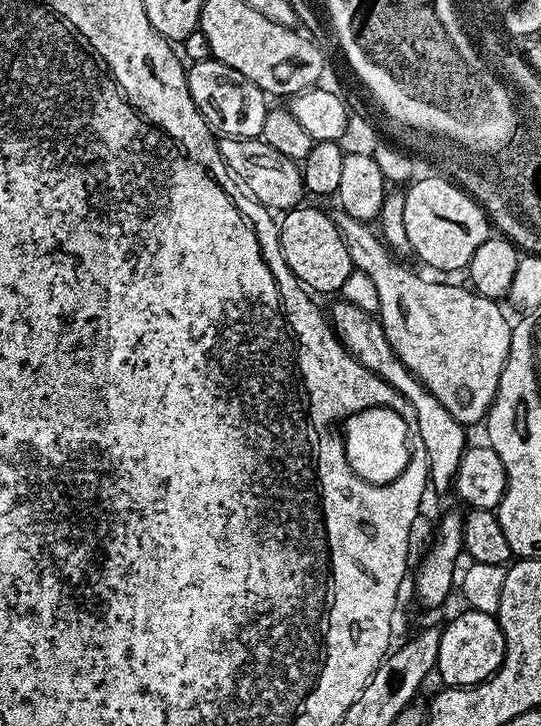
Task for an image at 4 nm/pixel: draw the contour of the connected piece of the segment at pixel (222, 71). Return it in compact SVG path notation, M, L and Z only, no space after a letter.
M211 58L193 61L187 74L187 86L196 108L217 133L233 136L237 140L254 140L260 137L270 100L262 89L254 86L250 78L246 78L246 74Z

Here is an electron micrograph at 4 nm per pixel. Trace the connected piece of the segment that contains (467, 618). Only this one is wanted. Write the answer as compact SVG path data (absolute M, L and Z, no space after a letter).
M463 611L448 625L443 625L435 666L435 671L444 679L443 683L454 688L471 688L483 684L496 675L504 661L504 635L499 619L491 612Z

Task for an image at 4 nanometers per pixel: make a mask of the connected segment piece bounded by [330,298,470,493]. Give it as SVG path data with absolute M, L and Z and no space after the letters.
M343 298L337 301L332 312L330 308L332 331L355 360L359 360L362 366L369 368L375 376L385 380L394 390L398 390L398 394L402 394L402 398L406 398L406 402L414 406L414 426L418 434L422 434L422 446L426 446L428 483L431 491L444 492L447 488L449 491L458 474L464 449L470 444L470 439L468 440L467 434L464 433L467 432L465 425L460 424L458 418L454 418L454 414L450 414L450 410L446 410L446 406L442 406L442 402L438 402L438 398L434 398L434 394L426 390L424 383L406 367L402 358L398 358L382 330L379 319L373 313L362 310Z

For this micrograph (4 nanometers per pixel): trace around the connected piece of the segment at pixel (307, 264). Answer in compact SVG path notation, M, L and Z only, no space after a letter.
M304 207L288 209L279 221L282 254L286 254L286 266L290 266L300 283L313 293L339 293L340 287L354 270L350 250L346 250L346 242L342 242L342 234L334 226L327 211L324 213L320 208Z

